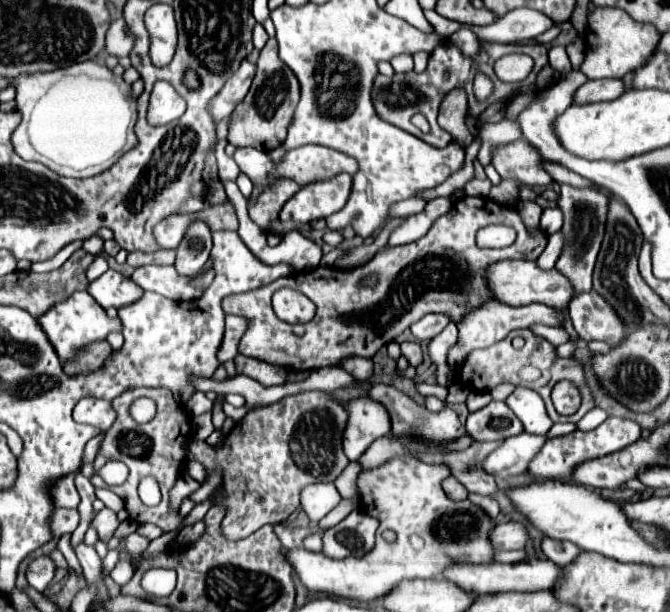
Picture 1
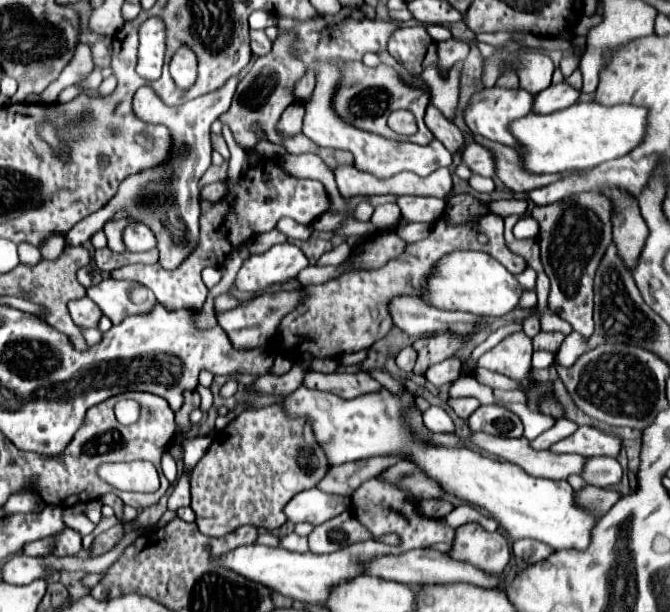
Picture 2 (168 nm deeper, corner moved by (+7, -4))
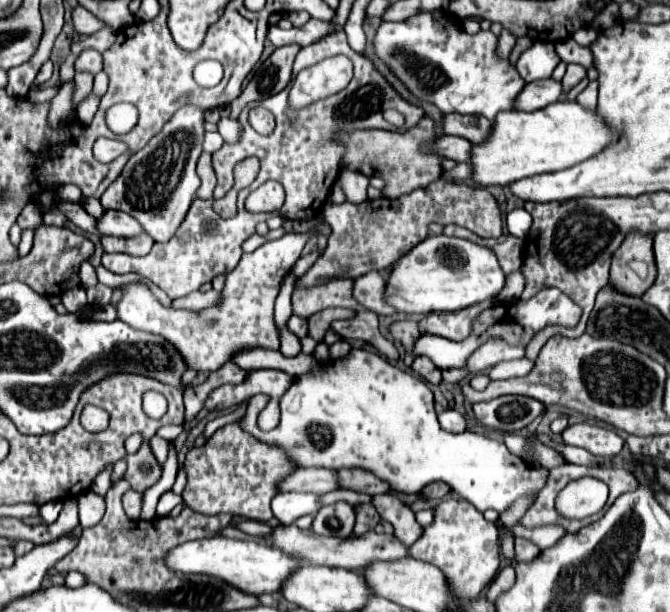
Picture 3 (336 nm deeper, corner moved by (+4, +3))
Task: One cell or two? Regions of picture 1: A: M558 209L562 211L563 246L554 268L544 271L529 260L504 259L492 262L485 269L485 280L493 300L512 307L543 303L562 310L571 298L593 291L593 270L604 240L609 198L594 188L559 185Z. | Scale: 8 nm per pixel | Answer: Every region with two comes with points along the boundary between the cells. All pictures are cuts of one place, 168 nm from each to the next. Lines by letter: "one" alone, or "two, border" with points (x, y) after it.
A: two, border (554, 268), (570, 283), (573, 288), (573, 296)

